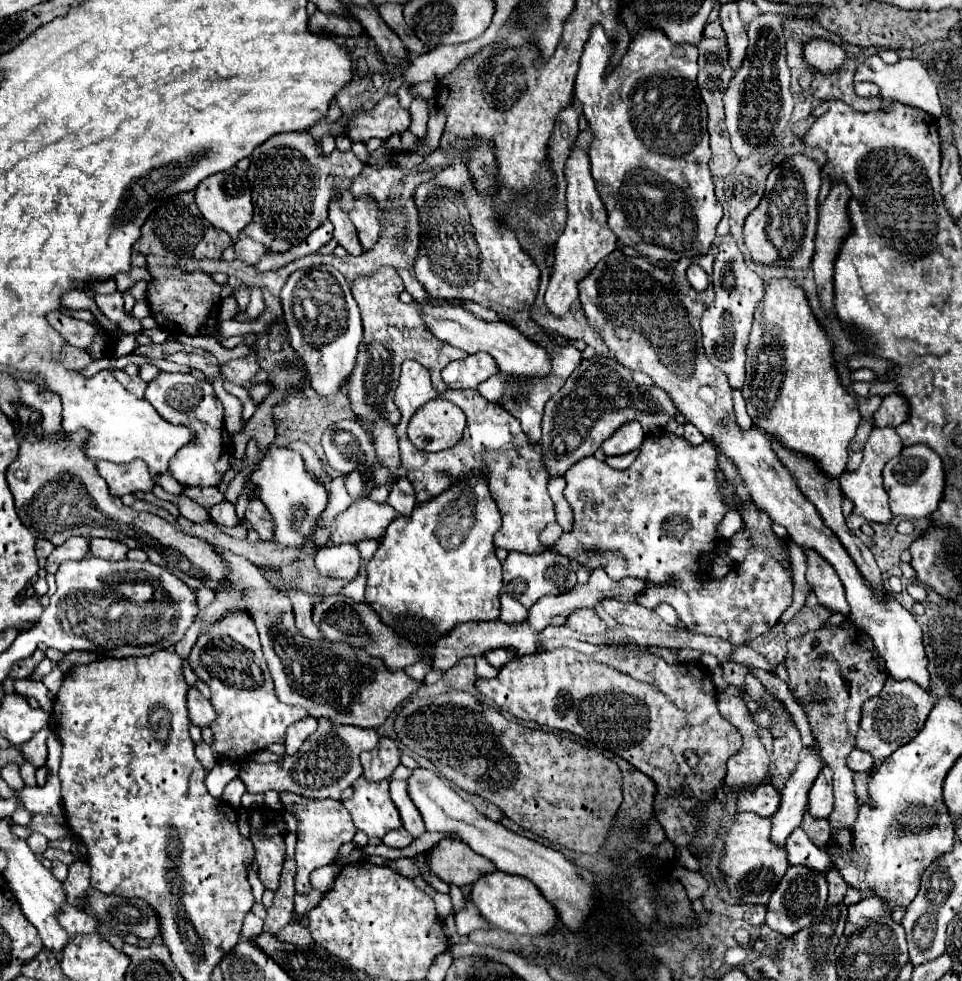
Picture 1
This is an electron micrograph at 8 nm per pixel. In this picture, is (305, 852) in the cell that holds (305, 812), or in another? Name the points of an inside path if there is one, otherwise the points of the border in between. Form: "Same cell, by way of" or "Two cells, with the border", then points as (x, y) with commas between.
Same cell, by way of (310, 832)

